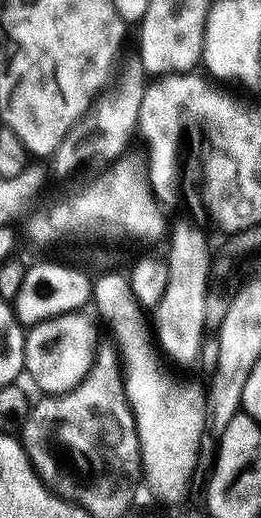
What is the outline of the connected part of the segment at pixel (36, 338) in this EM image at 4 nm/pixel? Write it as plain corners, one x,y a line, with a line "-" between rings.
76,312
74,314
62,314
56,318
50,318
44,322
30,327
23,339
23,365
26,377
31,377
40,386
44,395
61,395
75,386
81,384
83,377
90,370
96,355
96,347
101,342
101,337
95,326
86,318
86,313

